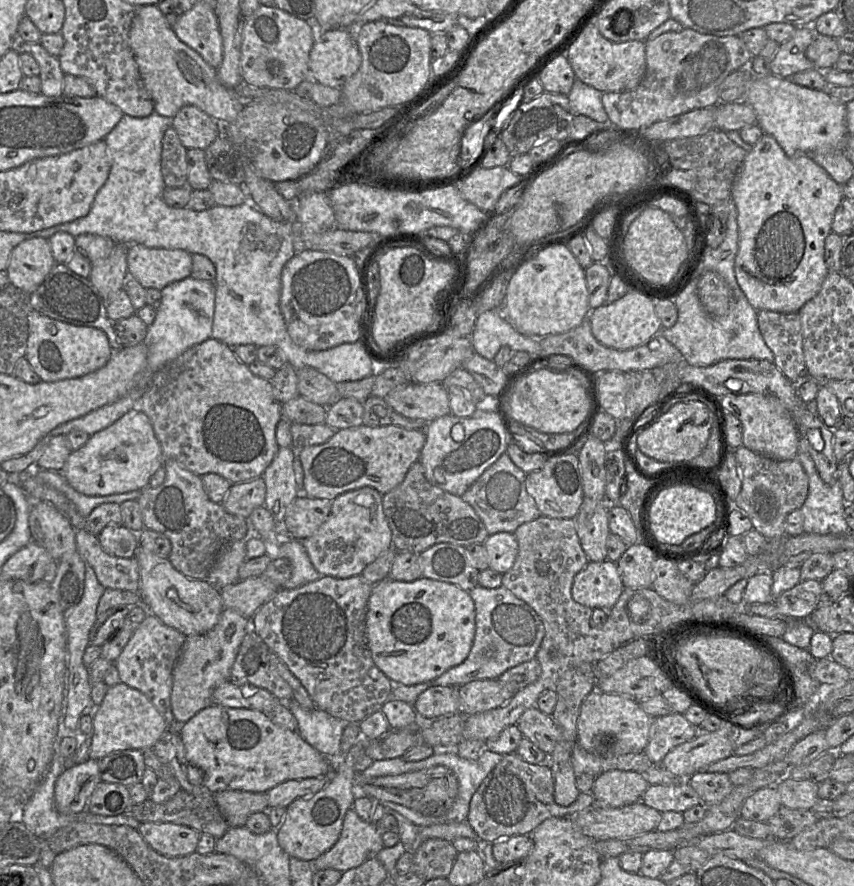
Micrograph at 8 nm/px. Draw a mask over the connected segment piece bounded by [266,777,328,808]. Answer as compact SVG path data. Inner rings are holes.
M327 777L289 780L270 789L267 793L268 807L288 807L298 798L308 798L322 790L328 783Z

